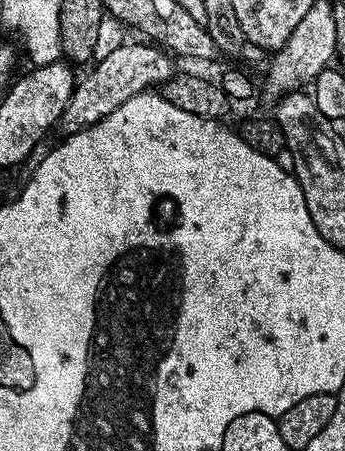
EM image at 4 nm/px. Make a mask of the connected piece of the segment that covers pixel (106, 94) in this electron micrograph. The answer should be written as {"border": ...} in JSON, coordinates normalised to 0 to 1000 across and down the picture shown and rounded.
{"border":[[[423,89],[397,91],[368,91],[316,126],[272,137],[241,173],[235,166],[174,264],[177,286],[191,286],[194,299],[301,266],[301,257],[336,248],[348,231],[383,222],[383,213],[426,206],[438,195],[467,193],[510,160],[510,146],[493,140],[496,122],[467,102]]]}

